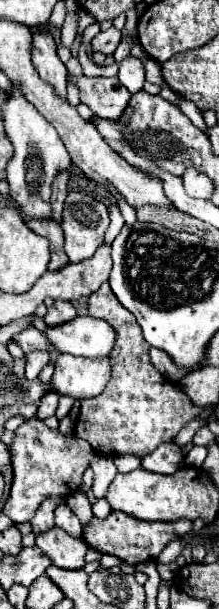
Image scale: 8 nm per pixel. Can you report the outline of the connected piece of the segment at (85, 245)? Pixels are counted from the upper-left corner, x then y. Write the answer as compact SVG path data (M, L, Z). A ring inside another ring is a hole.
M70 191L64 203L62 229L66 235L66 255L72 263L90 259L104 243L108 229L108 207L84 191Z

